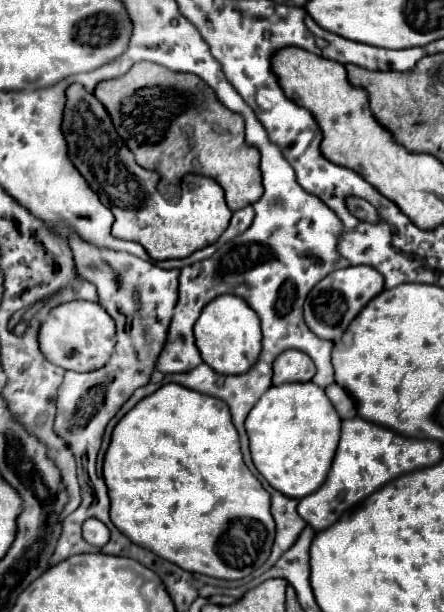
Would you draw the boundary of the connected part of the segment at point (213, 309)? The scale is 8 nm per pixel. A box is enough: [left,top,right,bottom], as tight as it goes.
[195,294,261,374]

